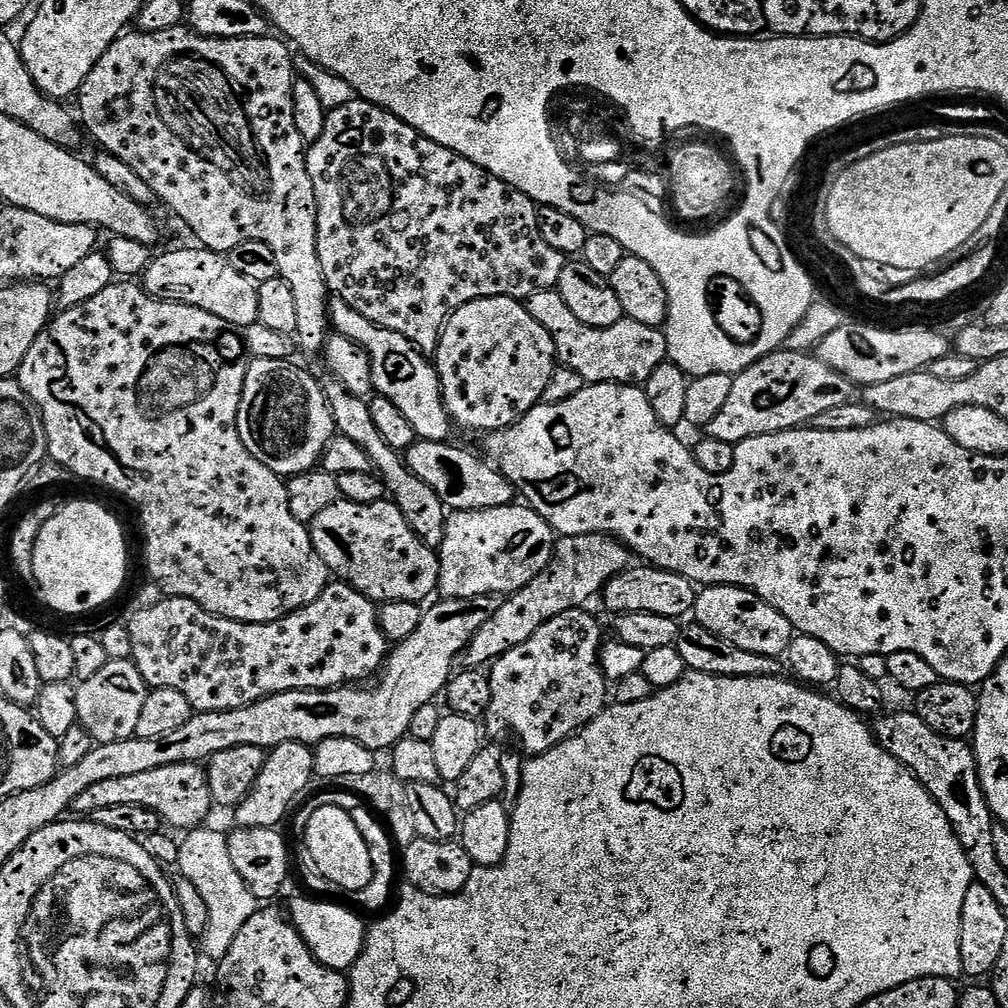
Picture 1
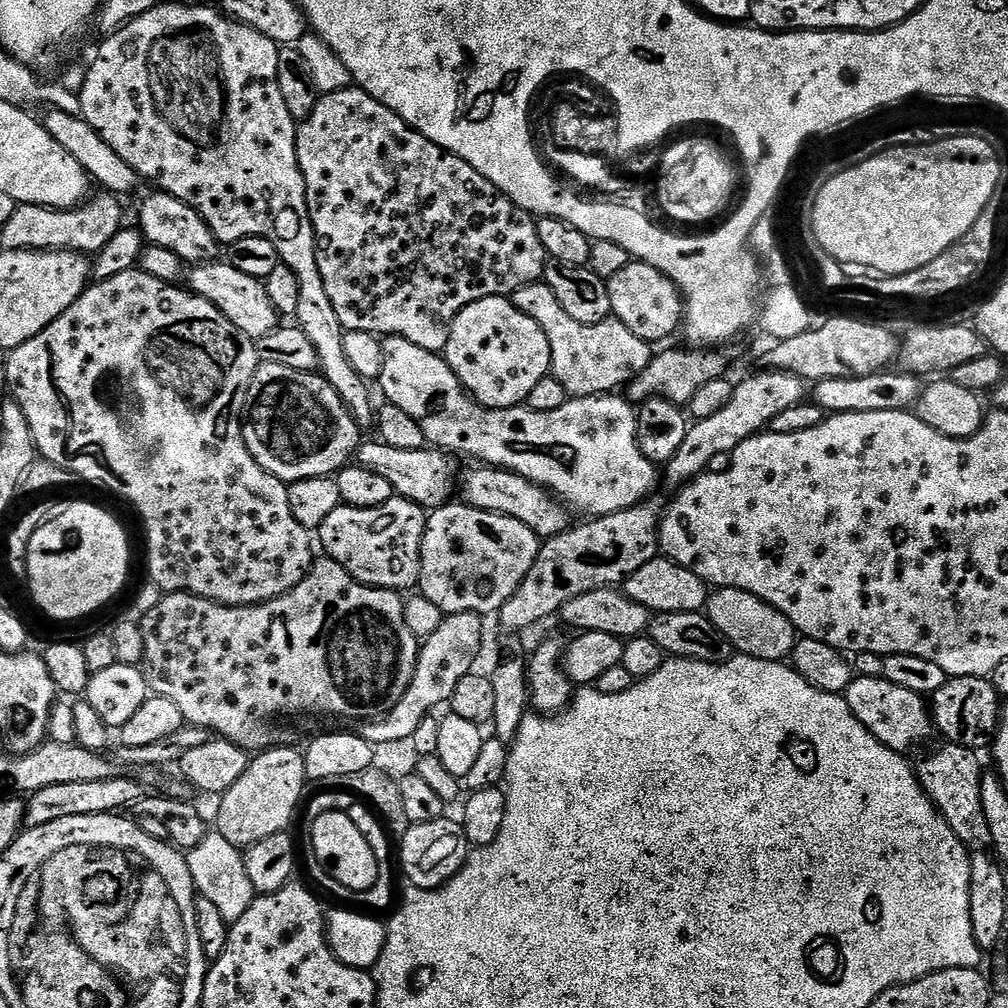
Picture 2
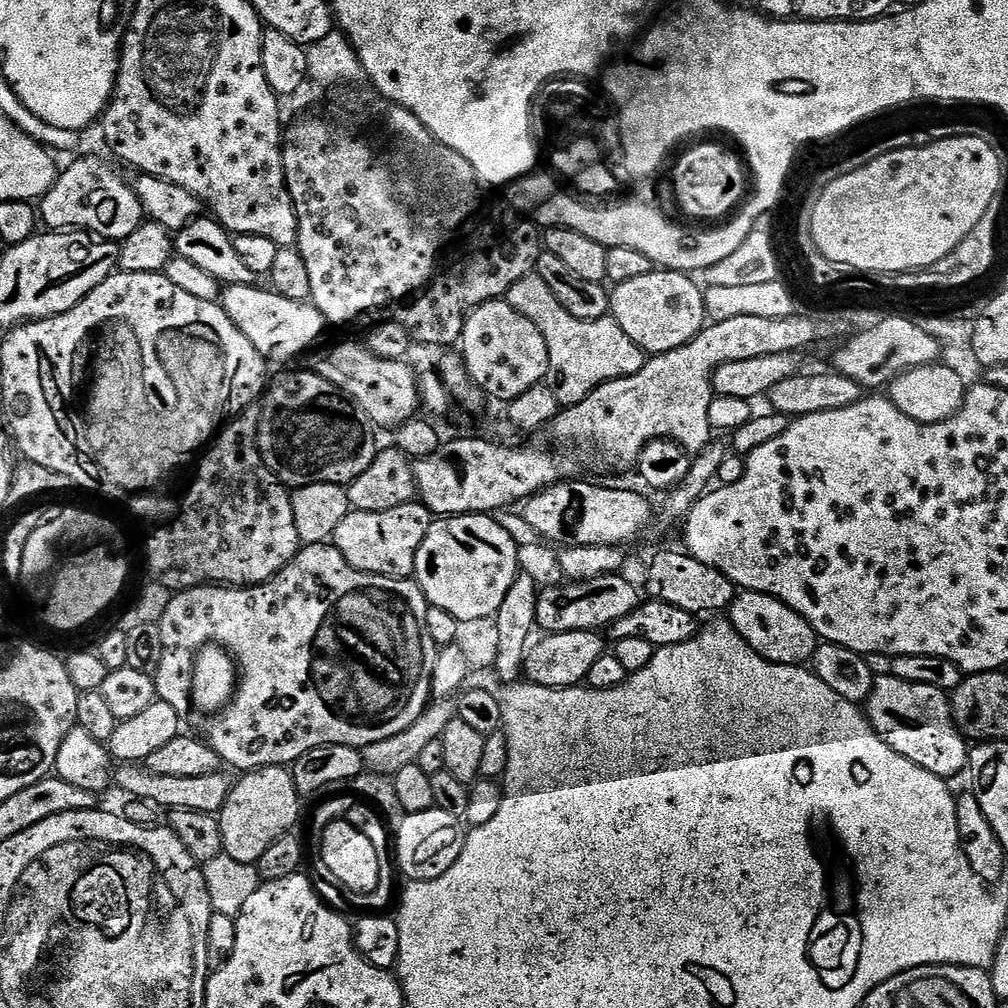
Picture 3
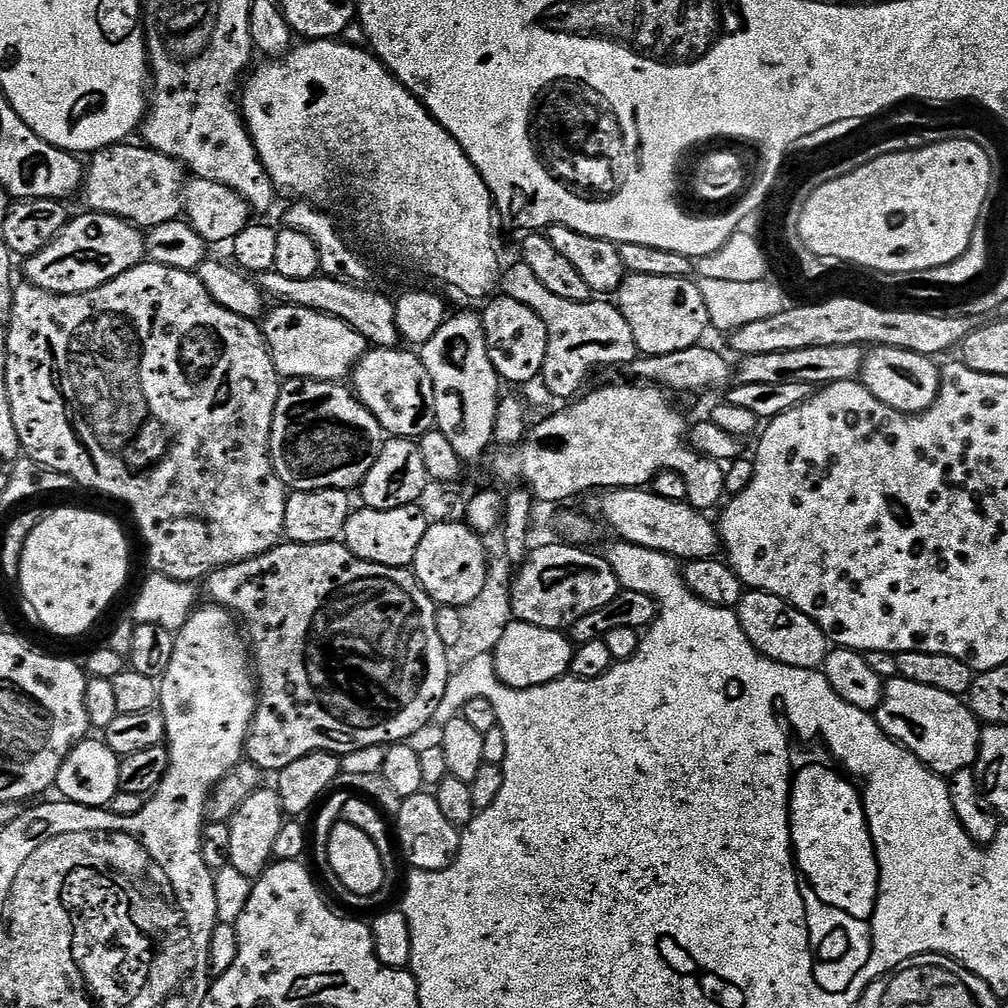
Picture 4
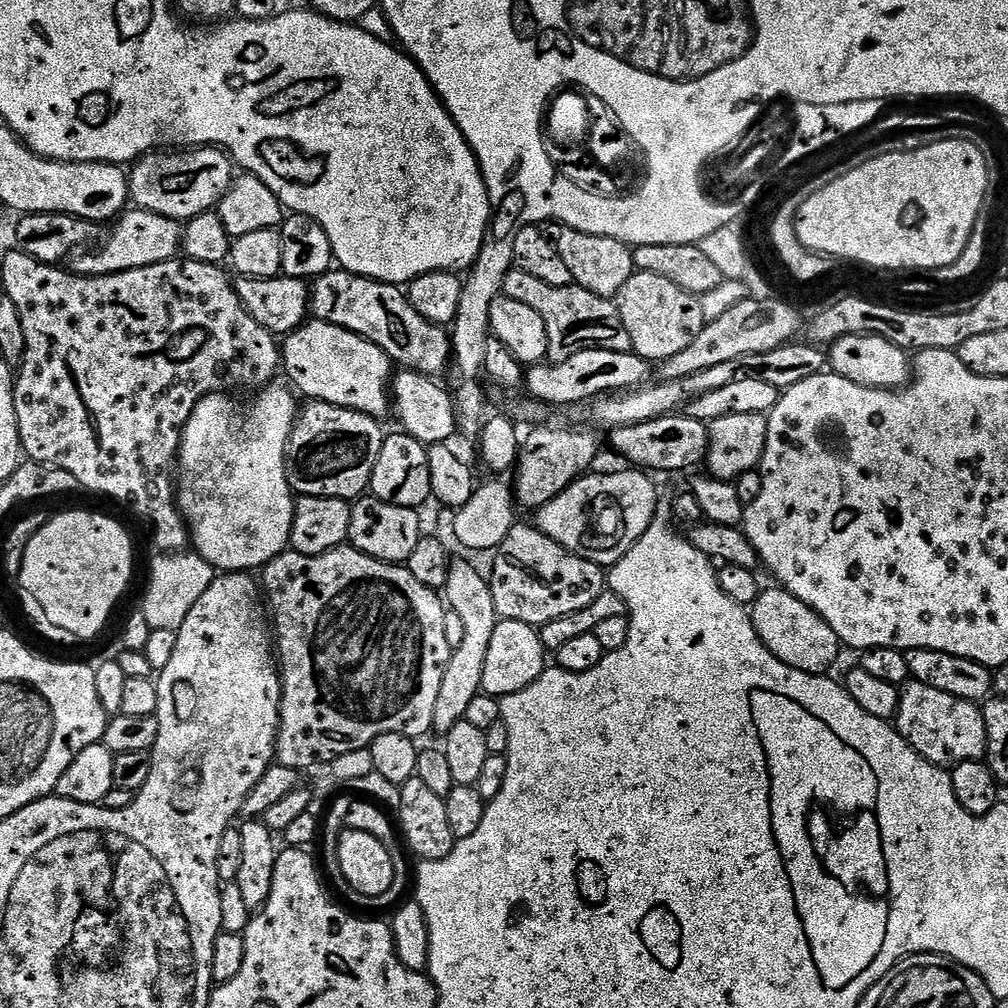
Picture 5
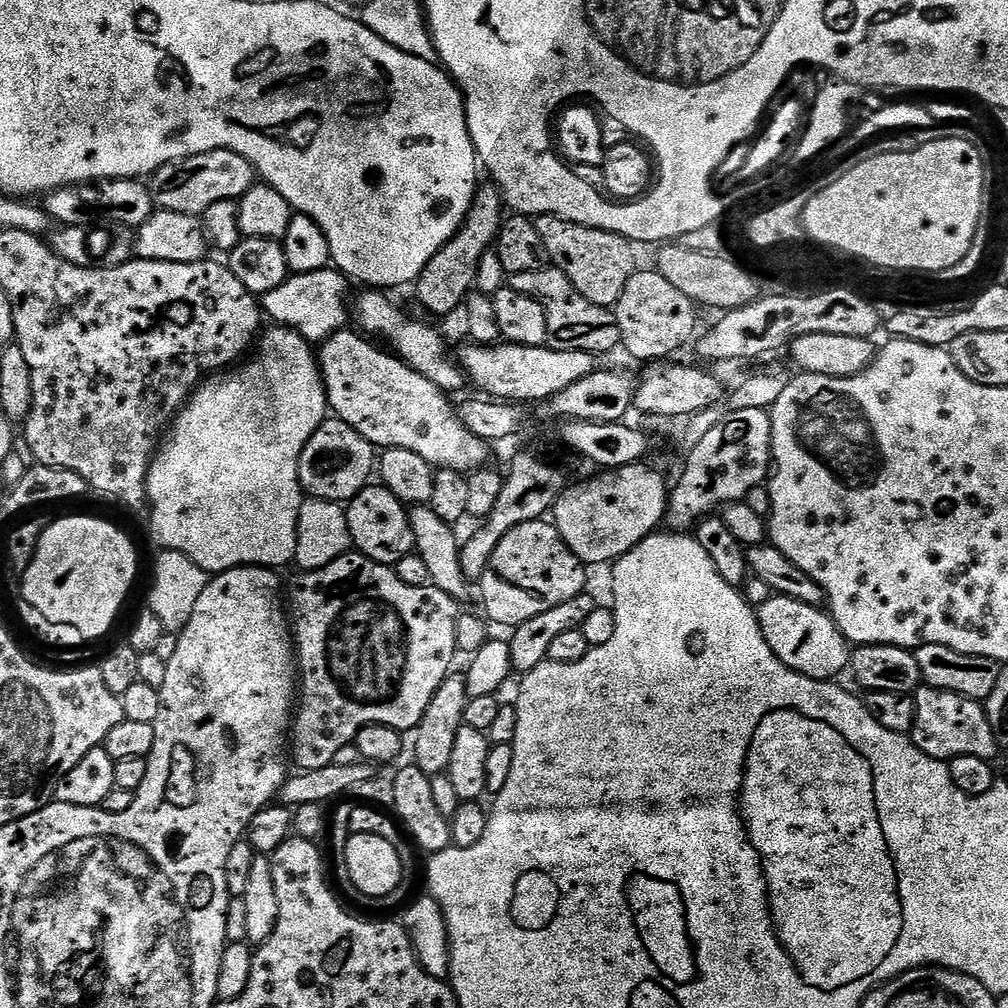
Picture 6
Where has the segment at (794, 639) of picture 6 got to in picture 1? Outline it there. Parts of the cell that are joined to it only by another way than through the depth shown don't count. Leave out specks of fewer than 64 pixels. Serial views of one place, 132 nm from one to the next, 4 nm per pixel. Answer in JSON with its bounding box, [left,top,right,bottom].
[694,584,794,657]

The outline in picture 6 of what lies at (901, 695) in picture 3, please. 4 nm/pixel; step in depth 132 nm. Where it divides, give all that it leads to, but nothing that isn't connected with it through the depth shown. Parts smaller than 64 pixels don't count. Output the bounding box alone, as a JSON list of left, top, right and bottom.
[910,686,1001,762]

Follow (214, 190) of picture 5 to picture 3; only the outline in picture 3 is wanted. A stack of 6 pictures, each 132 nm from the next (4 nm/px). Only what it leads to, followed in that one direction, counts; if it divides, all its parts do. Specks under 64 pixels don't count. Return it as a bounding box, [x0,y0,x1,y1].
[38,155,145,242]

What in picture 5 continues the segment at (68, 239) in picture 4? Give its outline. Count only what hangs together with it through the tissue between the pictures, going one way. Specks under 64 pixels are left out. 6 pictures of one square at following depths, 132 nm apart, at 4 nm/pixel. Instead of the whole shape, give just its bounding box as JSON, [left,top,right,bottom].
[71,207,182,276]

